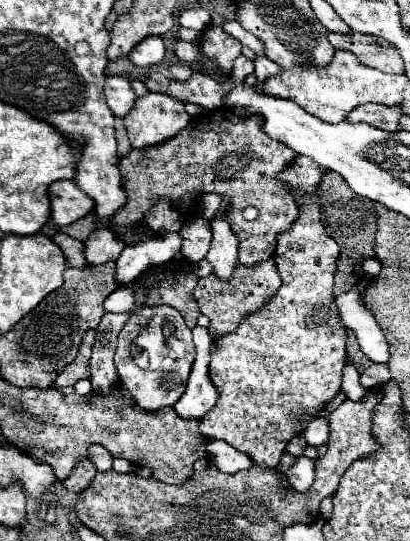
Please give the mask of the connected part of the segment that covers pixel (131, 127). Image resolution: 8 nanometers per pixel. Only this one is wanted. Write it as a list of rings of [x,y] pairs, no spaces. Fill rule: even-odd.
[[[147,93],[139,97],[133,111],[123,117],[133,149],[155,147],[169,141],[185,129],[191,117],[185,113],[183,101],[163,93]]]

